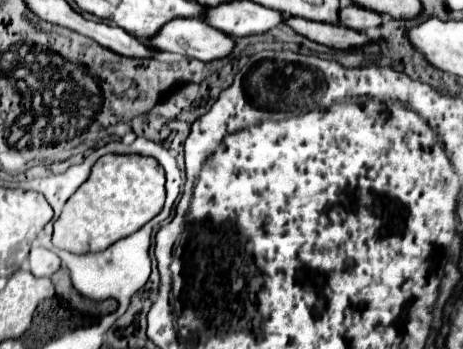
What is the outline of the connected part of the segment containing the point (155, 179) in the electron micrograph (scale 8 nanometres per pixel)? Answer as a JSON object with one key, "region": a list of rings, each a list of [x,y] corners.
{"region":[[[102,155],[88,177],[86,183],[78,187],[78,191],[66,201],[60,219],[62,223],[54,223],[54,235],[52,243],[58,249],[72,251],[72,253],[88,253],[88,251],[104,251],[116,241],[136,233],[144,223],[148,223],[154,215],[160,213],[164,205],[164,169],[154,161],[154,157],[144,157],[144,155]]]}

